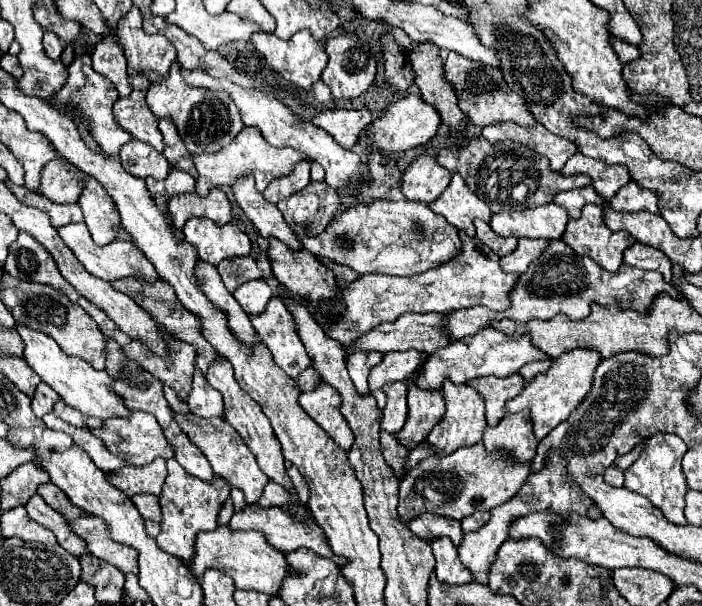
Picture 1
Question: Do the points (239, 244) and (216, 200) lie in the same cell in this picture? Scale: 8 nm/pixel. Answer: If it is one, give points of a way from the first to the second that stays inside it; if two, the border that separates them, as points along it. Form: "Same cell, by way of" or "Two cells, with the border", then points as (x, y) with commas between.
Two cells, with the border (181, 230), (186, 221), (192, 217), (206, 218), (219, 226), (231, 222)

